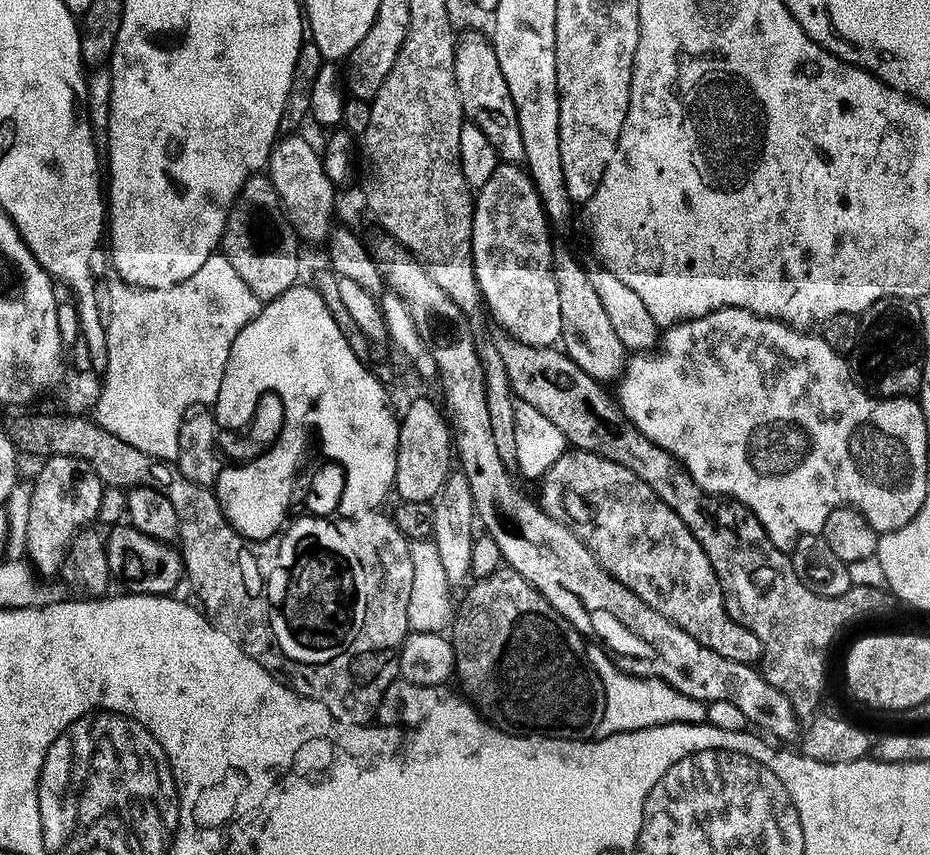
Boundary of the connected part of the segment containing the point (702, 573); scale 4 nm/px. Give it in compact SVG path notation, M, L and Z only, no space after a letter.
M569 450L565 452L564 459L561 463L556 464L551 470L545 474L542 481L542 487L539 499L542 501L544 513L551 520L564 524L567 528L578 530L580 540L592 552L598 554L600 564L603 566L605 573L610 577L613 576L620 584L625 584L636 600L644 600L658 614L662 614L670 623L676 624L686 634L690 634L695 638L703 648L714 650L714 654L718 654L722 658L726 658L730 662L738 662L739 664L759 665L764 658L764 647L762 642L758 642L758 638L754 633L746 630L741 624L736 624L728 617L728 607L724 604L724 591L720 589L720 583L716 577L714 566L710 562L710 558L706 554L706 550L696 541L696 535L686 526L686 522L682 522L682 518L678 518L678 514L674 514L674 510L670 506L666 506L658 498L658 494L648 488L646 482L640 481L639 478L632 475L625 466L615 464L614 461L607 460L602 456L596 456L594 453L579 452Z

